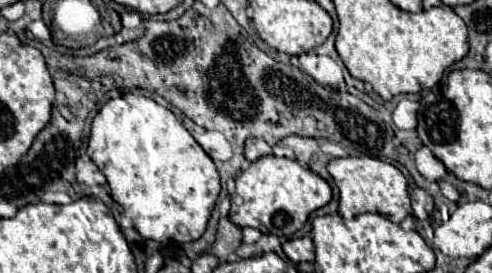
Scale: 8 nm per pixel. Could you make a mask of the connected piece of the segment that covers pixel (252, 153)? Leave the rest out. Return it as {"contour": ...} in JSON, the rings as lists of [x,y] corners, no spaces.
{"contour":[[[248,138],[248,140],[246,140],[244,156],[246,156],[250,162],[254,162],[254,160],[258,160],[258,158],[262,158],[262,156],[268,156],[268,154],[272,154],[272,148],[270,148],[262,138]]]}

